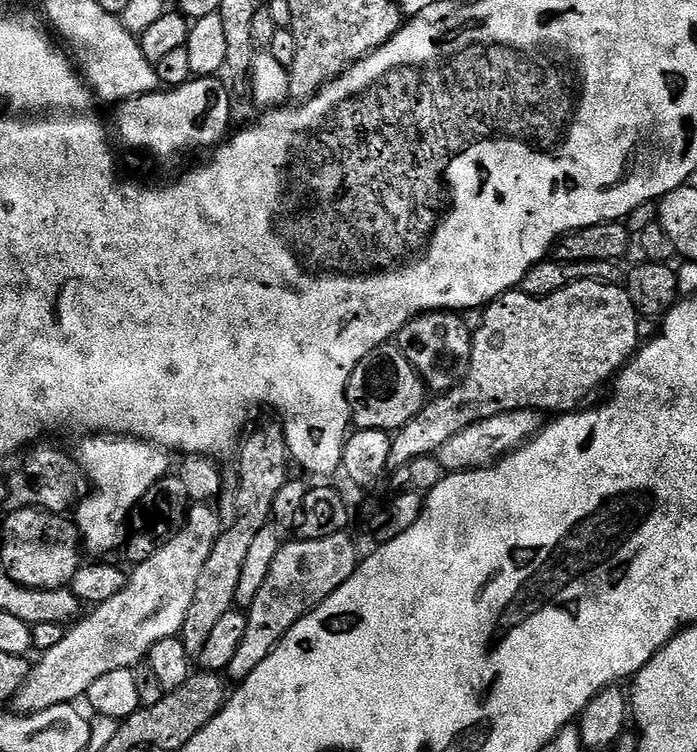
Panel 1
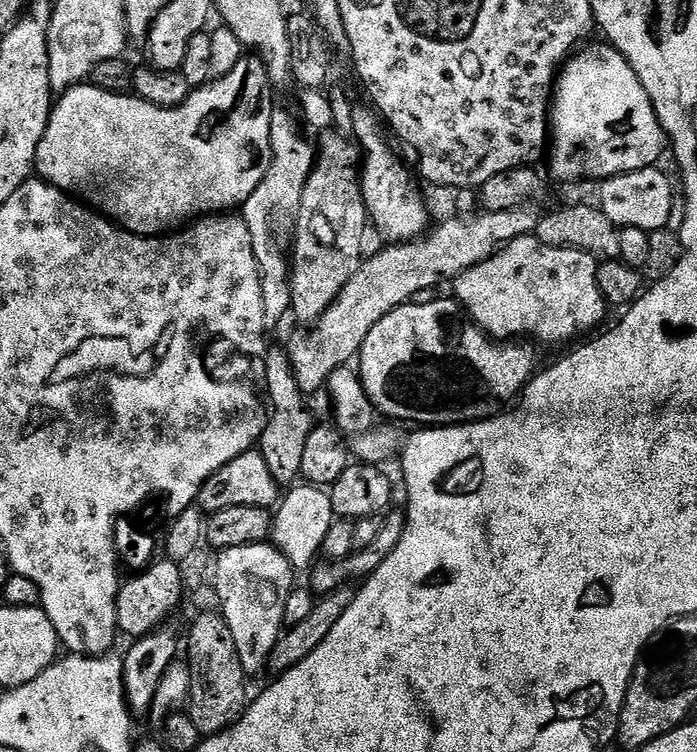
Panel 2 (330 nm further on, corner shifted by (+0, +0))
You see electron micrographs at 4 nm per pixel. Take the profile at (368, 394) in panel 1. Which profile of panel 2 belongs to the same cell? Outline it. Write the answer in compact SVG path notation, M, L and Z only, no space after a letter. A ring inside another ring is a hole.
M455 299L428 300L425 304L420 303L409 302L403 304L400 308L395 308L393 312L386 314L386 318L382 318L382 322L378 322L378 326L374 326L374 330L370 330L370 334L366 334L366 342L362 346L358 357L358 373L361 382L364 384L365 392L372 400L377 413L381 417L389 416L392 419L389 421L392 422L400 422L396 420L413 420L416 426L475 424L477 420L490 420L493 416L501 415L523 393L524 389L528 387L529 380L532 379L534 373L537 371L538 365L536 365L535 352L537 349L531 343L528 343L528 345L520 344L524 342L490 342L489 336L474 321L468 319L467 312L460 307Z

